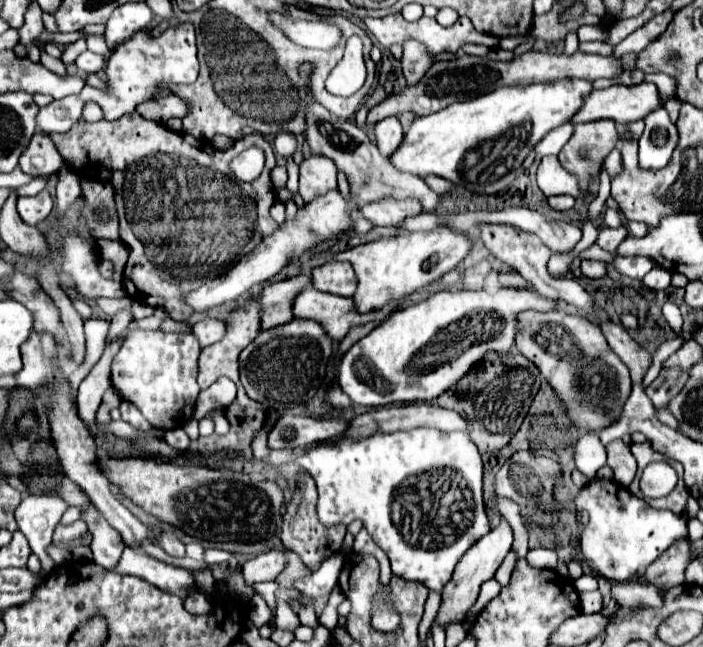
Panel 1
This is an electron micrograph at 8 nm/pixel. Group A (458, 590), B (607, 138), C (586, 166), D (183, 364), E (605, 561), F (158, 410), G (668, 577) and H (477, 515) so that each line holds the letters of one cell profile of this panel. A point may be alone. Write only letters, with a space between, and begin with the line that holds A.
A
B C
D F
E
G
H

